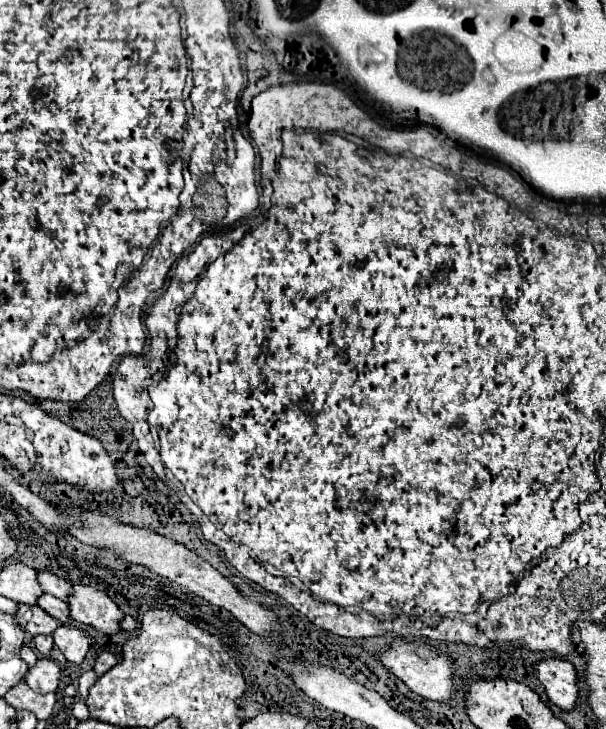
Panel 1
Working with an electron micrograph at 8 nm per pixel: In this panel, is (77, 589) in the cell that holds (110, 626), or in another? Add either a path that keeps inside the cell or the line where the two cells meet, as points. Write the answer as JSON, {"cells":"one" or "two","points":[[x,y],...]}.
{"cells":"one","points":[[104,626]]}

